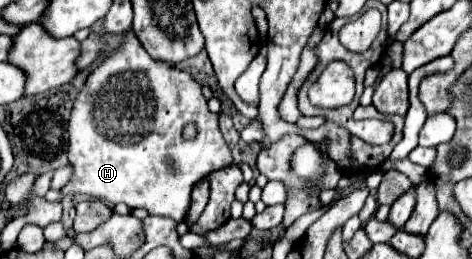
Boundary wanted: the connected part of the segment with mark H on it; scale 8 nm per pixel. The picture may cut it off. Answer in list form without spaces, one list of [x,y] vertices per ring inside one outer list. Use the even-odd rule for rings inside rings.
[[[132,28],[124,32],[122,44],[90,72],[86,84],[74,100],[68,134],[68,164],[72,168],[72,176],[62,188],[62,196],[78,192],[106,202],[124,202],[130,208],[148,210],[150,216],[168,216],[176,222],[186,218],[192,188],[216,168],[232,164],[230,148],[218,128],[218,114],[208,110],[200,84],[188,72],[148,56],[140,40],[136,40]],[[188,122],[198,126],[198,136],[194,140],[182,138],[182,128]]]

